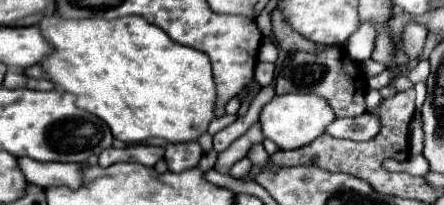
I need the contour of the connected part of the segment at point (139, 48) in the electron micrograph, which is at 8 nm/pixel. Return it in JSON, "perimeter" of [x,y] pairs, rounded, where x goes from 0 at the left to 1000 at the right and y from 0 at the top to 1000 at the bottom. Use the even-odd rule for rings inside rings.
{"perimeter":[[[110,78],[88,117],[88,137],[124,224],[124,254],[92,302],[110,390],[146,449],[169,459],[178,527],[236,585],[264,683],[322,693],[331,673],[367,673],[390,702],[439,693],[466,644],[466,615],[484,576],[489,429],[471,273],[435,244],[430,224],[399,215],[327,88],[286,78],[264,98],[133,98]]]}

